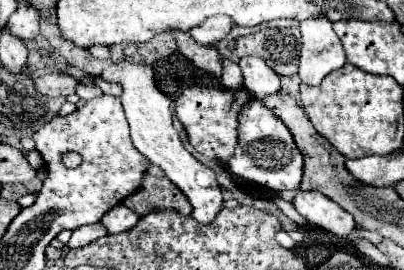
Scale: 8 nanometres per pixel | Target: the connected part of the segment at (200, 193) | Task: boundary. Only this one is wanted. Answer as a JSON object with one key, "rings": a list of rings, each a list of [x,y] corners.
{"rings":[[[118,62],[108,66],[102,72],[102,78],[110,80],[110,82],[120,82],[124,92],[122,92],[122,106],[130,124],[130,132],[132,132],[132,142],[136,146],[136,150],[140,150],[140,154],[144,154],[152,164],[160,166],[166,176],[184,192],[184,196],[190,200],[192,204],[192,218],[196,222],[214,222],[216,214],[224,208],[224,198],[222,198],[222,190],[218,186],[216,180],[216,172],[208,166],[204,166],[202,162],[198,162],[182,144],[176,128],[172,126],[172,100],[166,98],[154,82],[154,74],[152,68],[146,64],[130,64],[130,62]]]}

